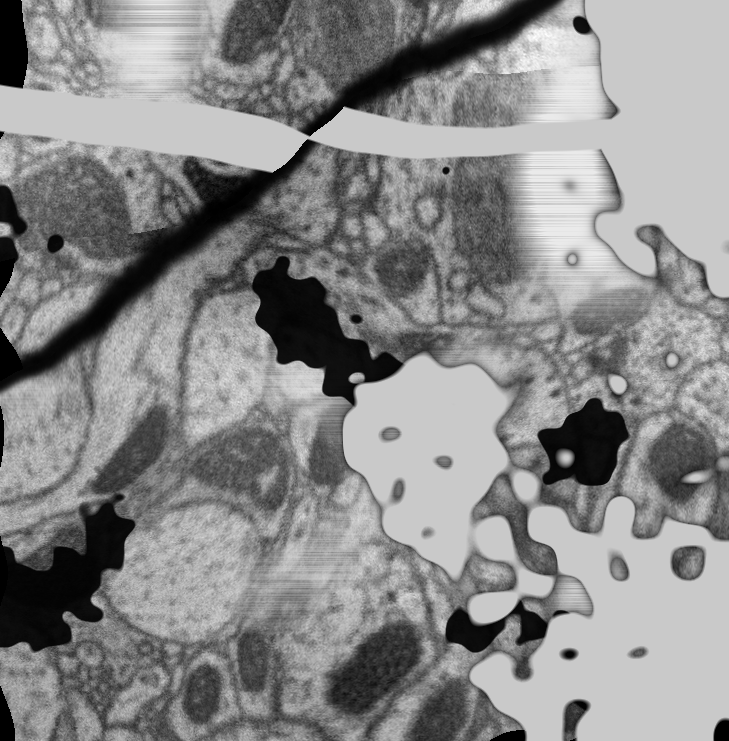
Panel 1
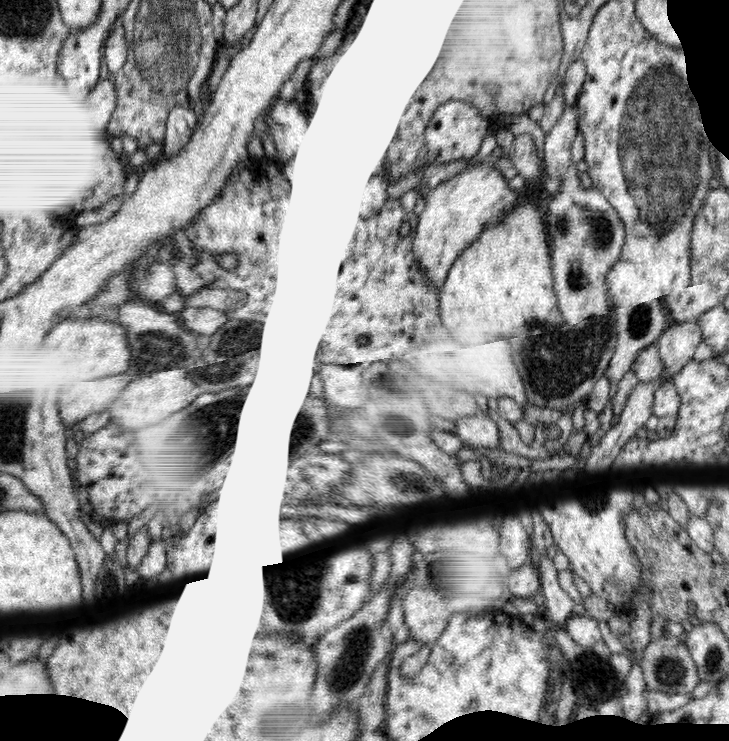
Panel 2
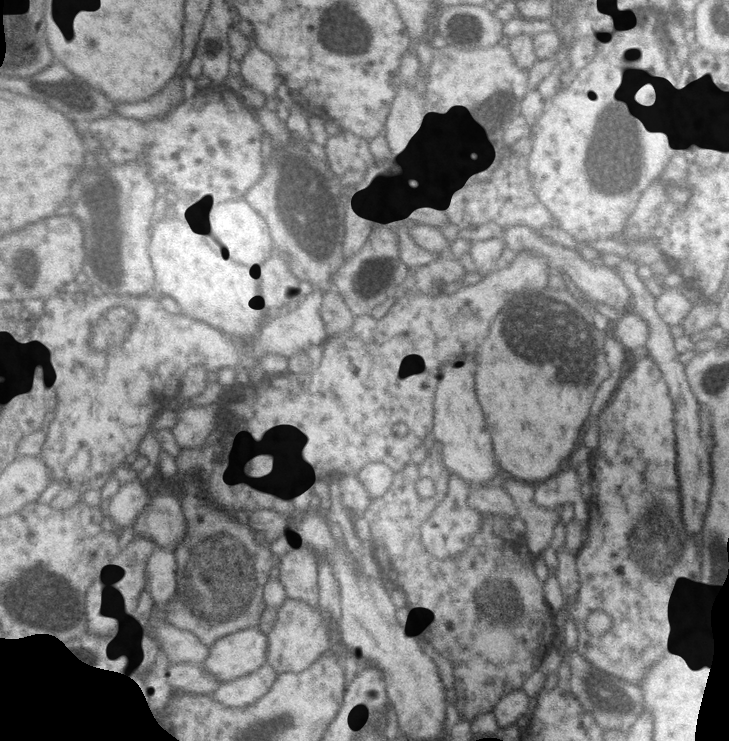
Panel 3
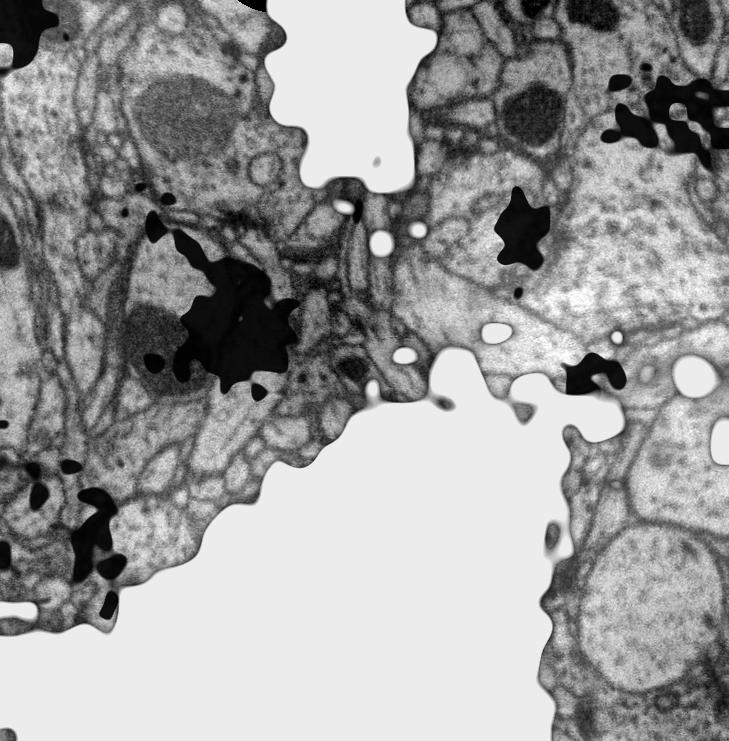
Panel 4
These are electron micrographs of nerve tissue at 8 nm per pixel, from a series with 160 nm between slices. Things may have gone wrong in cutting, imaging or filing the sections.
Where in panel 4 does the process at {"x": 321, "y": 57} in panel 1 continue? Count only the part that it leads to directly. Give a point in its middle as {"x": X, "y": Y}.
{"x": 460, "y": 64}

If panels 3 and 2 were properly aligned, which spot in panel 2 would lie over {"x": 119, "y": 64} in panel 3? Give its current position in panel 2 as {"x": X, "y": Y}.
{"x": 9, "y": 539}

